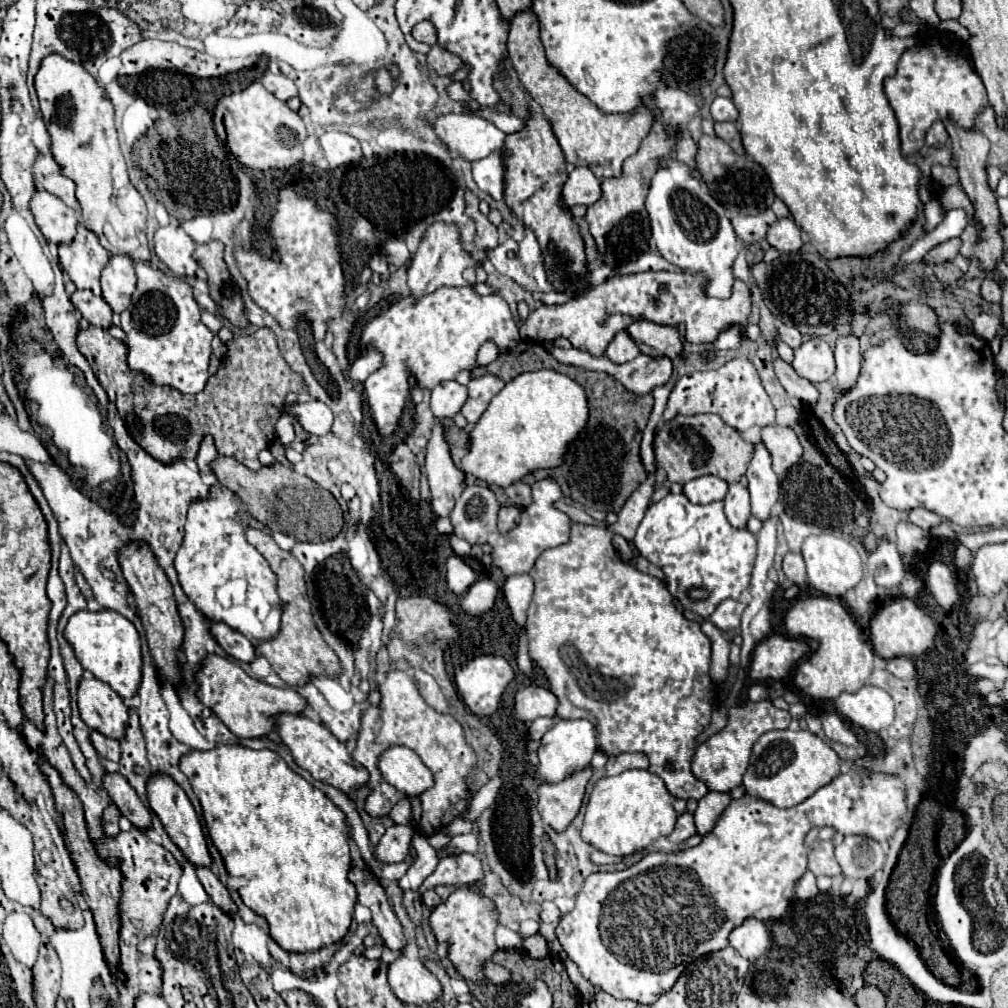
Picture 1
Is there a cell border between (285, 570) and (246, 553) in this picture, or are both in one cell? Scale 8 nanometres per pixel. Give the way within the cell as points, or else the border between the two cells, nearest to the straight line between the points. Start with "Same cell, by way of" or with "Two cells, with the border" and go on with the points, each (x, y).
Two cells, with the border (248, 527), (246, 538), (268, 560), (272, 570), (276, 573), (278, 594), (285, 604), (278, 635), (272, 638), (272, 640), (261, 641), (257, 645)

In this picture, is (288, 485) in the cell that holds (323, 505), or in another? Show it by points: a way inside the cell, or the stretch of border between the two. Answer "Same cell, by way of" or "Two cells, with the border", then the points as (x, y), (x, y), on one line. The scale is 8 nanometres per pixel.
Same cell, by way of (303, 501)

